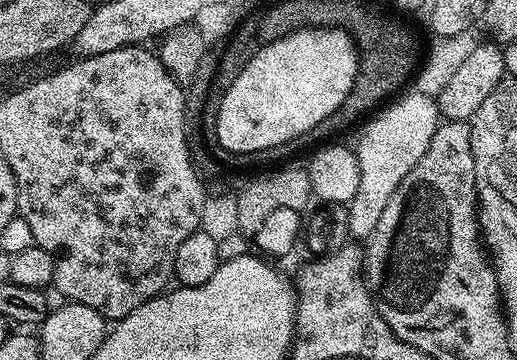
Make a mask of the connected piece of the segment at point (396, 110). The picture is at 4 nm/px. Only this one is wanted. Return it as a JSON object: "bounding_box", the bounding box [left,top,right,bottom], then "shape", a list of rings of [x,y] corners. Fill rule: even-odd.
{"bounding_box":[346,91,442,240],"shape":[[[416,91],[403,95],[392,101],[397,103],[389,102],[383,109],[377,110],[363,124],[364,132],[361,133],[360,140],[354,143],[360,174],[358,193],[354,193],[354,197],[346,205],[353,240],[371,239],[374,229],[378,229],[378,225],[382,223],[382,212],[386,210],[390,197],[394,197],[394,189],[398,189],[406,173],[410,173],[410,169],[414,169],[414,165],[422,161],[426,149],[430,149],[430,141],[437,127],[442,122],[437,100],[433,96]]]}

